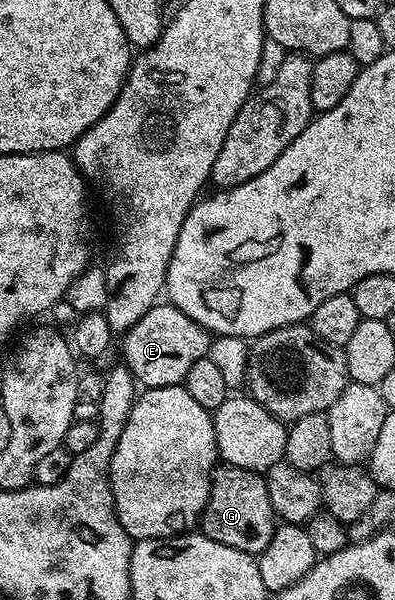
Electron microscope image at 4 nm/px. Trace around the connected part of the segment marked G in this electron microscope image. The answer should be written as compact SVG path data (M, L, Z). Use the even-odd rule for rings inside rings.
M228 465L218 466L214 470L205 514L199 520L200 530L206 537L219 541L219 545L231 545L231 549L239 549L256 557L261 554L263 549L267 549L267 541L271 541L273 531L278 525L278 520L271 509L271 497L267 497L264 474Z

